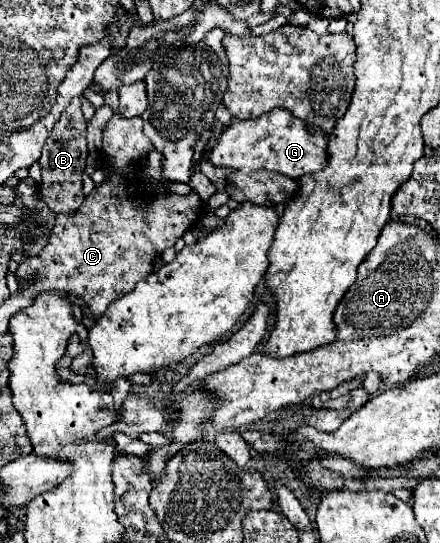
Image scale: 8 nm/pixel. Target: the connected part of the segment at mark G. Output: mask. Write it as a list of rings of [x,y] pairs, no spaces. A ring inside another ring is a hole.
[[[272,109],[264,117],[252,121],[236,121],[226,127],[218,143],[210,149],[208,161],[214,167],[224,167],[230,171],[276,171],[292,179],[300,179],[304,173],[314,173],[326,167],[326,147],[328,137],[320,131],[316,135],[308,133],[304,121],[292,117],[286,109]]]

